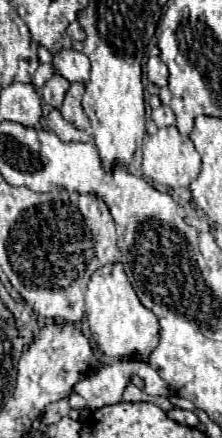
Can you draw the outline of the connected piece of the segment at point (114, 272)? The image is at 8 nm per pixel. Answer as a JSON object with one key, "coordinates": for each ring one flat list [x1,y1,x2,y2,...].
{"coordinates":[[107,265,93,273,85,291,85,311,91,335,99,351,113,359,137,359,149,361,149,355,159,345,159,323,157,317,139,301,133,291,123,265]]}

